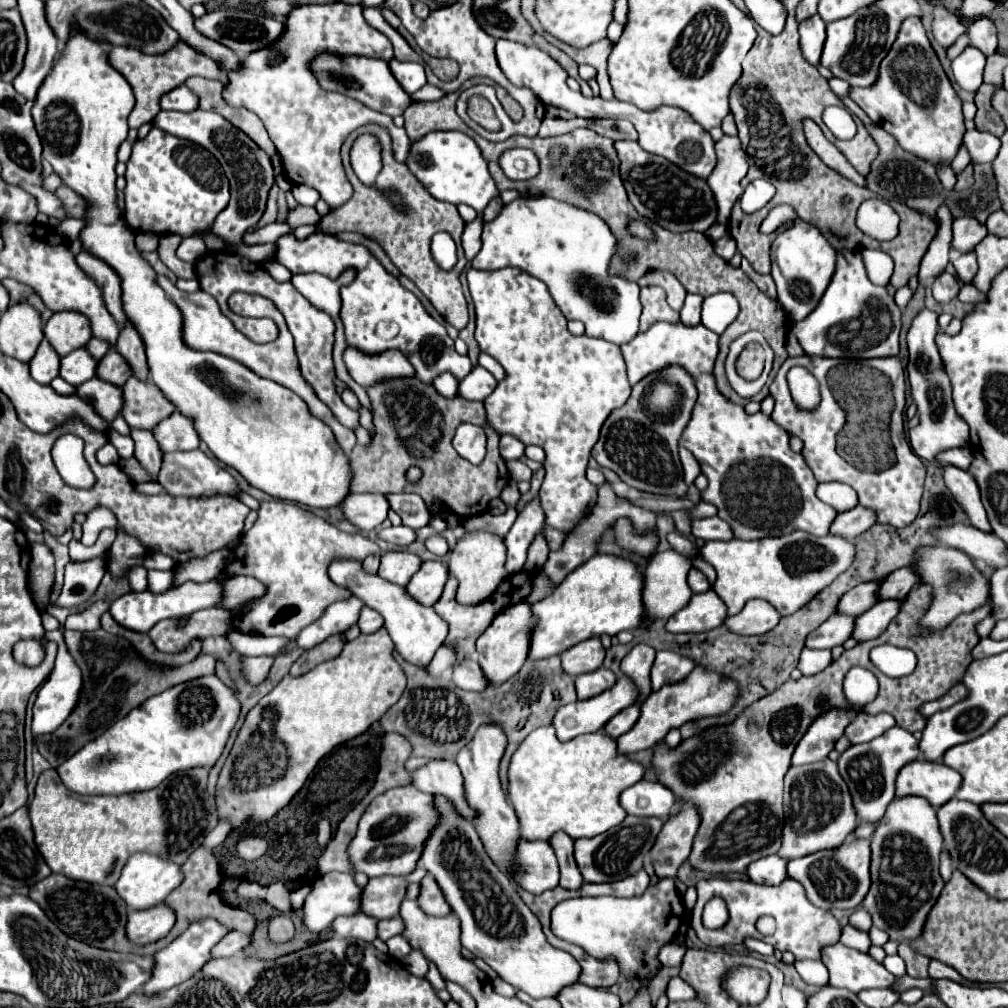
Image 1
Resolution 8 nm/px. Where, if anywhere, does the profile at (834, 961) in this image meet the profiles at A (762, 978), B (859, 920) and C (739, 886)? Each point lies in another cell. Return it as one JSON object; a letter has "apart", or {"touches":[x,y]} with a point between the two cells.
{"A":"apart","B":"apart","C":{"touches":[826,947]}}

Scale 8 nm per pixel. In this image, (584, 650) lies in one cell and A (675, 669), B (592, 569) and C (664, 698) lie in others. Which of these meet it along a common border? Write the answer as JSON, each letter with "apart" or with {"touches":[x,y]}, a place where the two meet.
{"A":"apart","B":{"touches":[578,643]},"C":"apart"}

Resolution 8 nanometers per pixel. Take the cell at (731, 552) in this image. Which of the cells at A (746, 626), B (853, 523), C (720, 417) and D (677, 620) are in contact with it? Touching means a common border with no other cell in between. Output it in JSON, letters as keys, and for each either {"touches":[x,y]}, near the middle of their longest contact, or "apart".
{"A":{"touches":[761,599]},"B":{"touches":[841,535]},"C":{"touches":[781,535]},"D":{"touches":[720,599]}}

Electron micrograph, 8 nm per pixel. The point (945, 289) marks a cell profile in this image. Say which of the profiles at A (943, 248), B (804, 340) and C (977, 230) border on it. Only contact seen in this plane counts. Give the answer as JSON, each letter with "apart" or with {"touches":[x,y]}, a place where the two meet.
{"A":{"touches":[936,277]},"B":"apart","C":"apart"}

